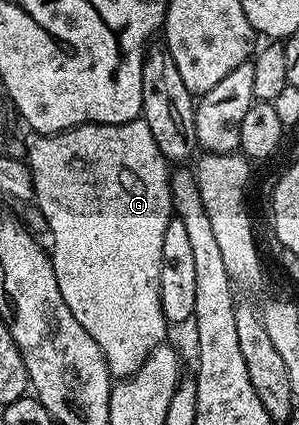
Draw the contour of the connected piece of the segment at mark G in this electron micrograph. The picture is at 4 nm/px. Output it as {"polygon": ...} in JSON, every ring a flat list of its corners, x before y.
{"polygon":[[143,120,126,124,89,124,76,126,73,130,63,130,60,134,33,133,27,139,26,161,34,178,35,205,40,205,40,214,52,233,50,257,54,276,58,280,58,292,62,292,62,300,66,300,66,308,74,312,74,320,82,328,86,328,87,337,96,343,97,350,104,353,108,362,108,370,113,379,119,380,133,374,146,360,146,356,156,346,165,341,164,333,170,330,170,323,164,318,162,300,160,299,160,261,162,260,162,236,166,233,166,224,173,217,172,193,168,187,170,177,169,163,158,152,158,144,154,144,154,136,150,136,150,128]]}

